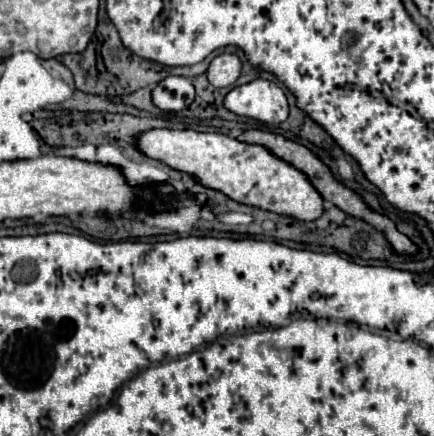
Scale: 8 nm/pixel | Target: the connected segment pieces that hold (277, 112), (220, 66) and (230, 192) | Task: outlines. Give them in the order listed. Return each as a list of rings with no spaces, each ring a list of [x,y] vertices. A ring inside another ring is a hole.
[[[264,78],[232,88],[226,94],[226,110],[266,124],[280,124],[288,118],[286,94],[280,86]]]
[[[220,54],[210,62],[206,76],[212,86],[222,88],[222,86],[230,86],[238,80],[240,68],[242,68],[242,64],[234,54]]]
[[[148,130],[136,136],[136,148],[174,170],[194,176],[202,186],[218,190],[228,198],[256,206],[268,212],[292,216],[302,222],[312,222],[322,216],[324,200],[312,188],[310,180],[286,164],[284,160],[272,156],[264,146],[244,144],[224,134],[214,132],[194,132],[194,130]]]

